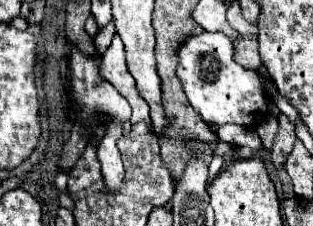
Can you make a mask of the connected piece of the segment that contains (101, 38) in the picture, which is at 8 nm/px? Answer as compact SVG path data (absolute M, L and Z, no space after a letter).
M108 22L108 26L104 26L104 30L100 30L96 36L94 36L94 44L96 44L96 50L98 52L104 52L108 46L110 46L110 42L112 42L112 38L114 38L114 32L116 30L116 26L114 26L114 22Z

